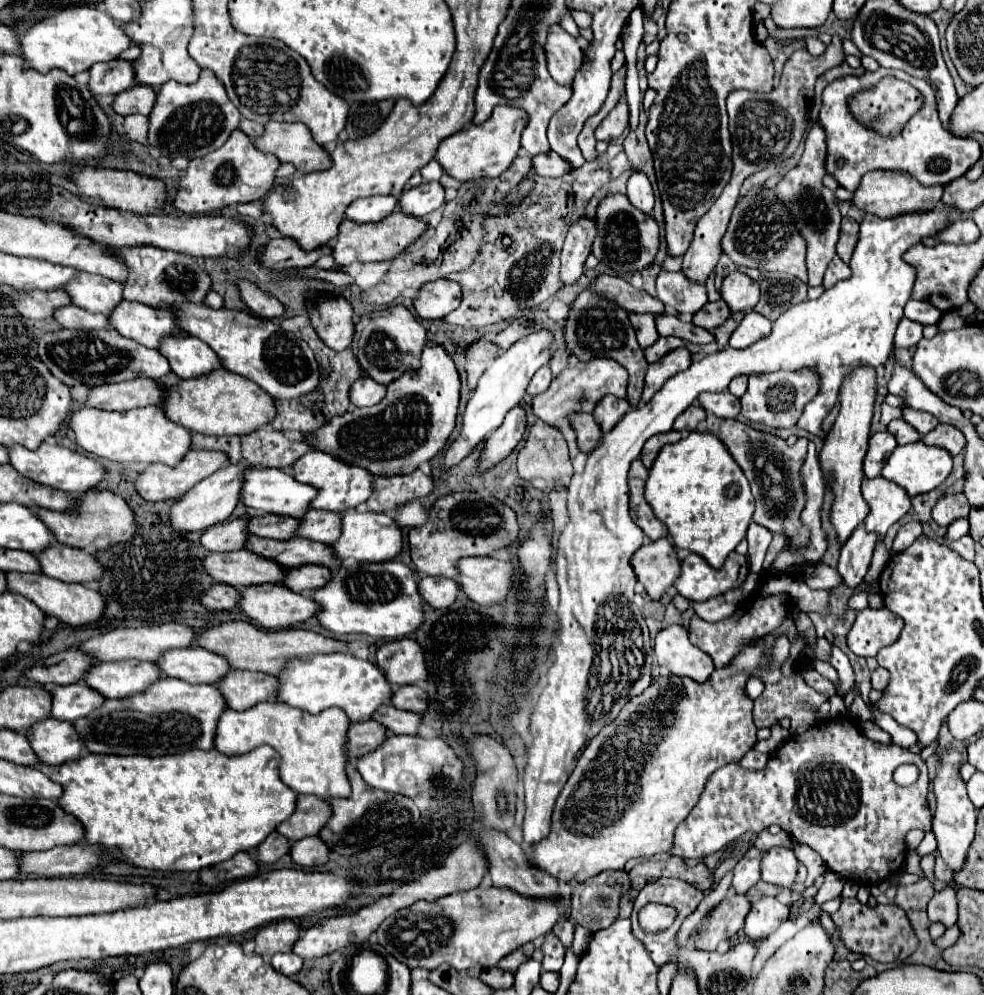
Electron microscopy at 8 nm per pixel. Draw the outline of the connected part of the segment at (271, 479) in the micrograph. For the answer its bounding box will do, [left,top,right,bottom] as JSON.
[240,468,316,518]

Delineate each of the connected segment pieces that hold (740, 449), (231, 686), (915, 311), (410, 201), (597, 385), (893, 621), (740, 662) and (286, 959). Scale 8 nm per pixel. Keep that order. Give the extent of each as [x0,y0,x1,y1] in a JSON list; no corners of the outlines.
[[706,414,810,548],[216,670,276,710],[904,300,942,326],[398,182,444,218],[532,358,628,458],[848,608,904,658],[528,642,762,884],[272,954,302,976]]

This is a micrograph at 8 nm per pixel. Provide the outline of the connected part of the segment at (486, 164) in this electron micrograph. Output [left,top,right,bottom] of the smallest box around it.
[436,106,526,180]

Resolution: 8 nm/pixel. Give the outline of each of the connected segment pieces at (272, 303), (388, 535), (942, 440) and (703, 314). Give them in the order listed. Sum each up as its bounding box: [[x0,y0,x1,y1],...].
[[240,282,284,318],[330,510,402,562],[922,424,966,456],[692,300,730,330]]

